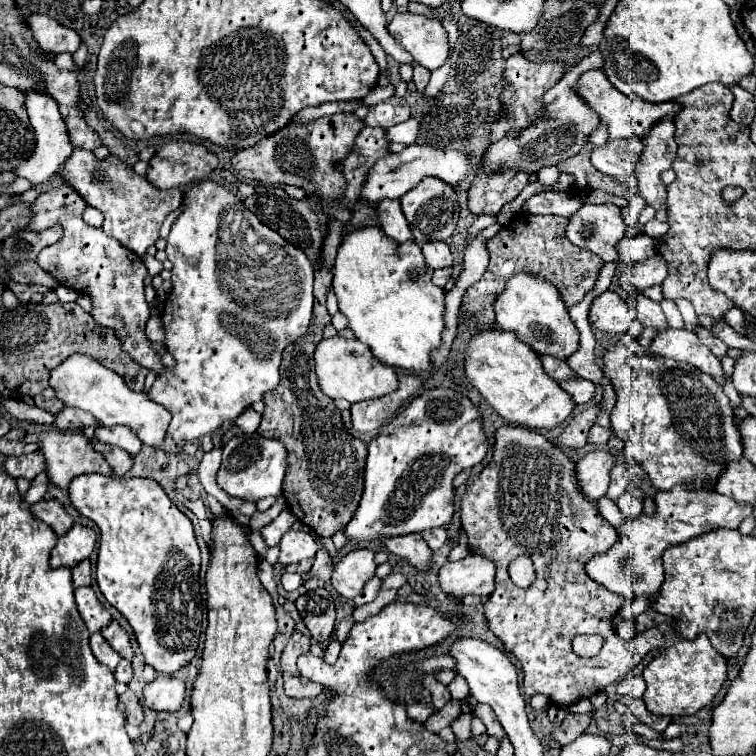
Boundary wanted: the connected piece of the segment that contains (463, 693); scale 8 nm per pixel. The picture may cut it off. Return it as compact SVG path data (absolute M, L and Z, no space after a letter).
M457 675L455 681L449 685L449 693L451 693L451 699L457 699L457 701L465 699L469 695L469 687L465 685L465 679Z

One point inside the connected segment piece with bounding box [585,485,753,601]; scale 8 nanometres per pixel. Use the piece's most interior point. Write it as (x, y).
(682, 513)

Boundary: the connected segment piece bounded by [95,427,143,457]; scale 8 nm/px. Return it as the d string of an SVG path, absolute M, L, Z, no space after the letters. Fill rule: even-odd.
M101 427L101 429L95 429L95 437L101 441L101 443L107 443L107 445L117 445L121 449L125 449L129 455L137 455L141 451L141 441L137 439L137 435L127 429L127 427L113 427L113 429L107 429L107 427Z

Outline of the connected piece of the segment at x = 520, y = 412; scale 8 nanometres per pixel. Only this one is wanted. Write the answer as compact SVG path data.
M491 329L489 333L475 335L467 347L465 371L471 385L475 385L491 407L509 423L529 429L555 429L569 419L575 409L573 397L561 389L559 381L545 373L539 353L515 333Z

